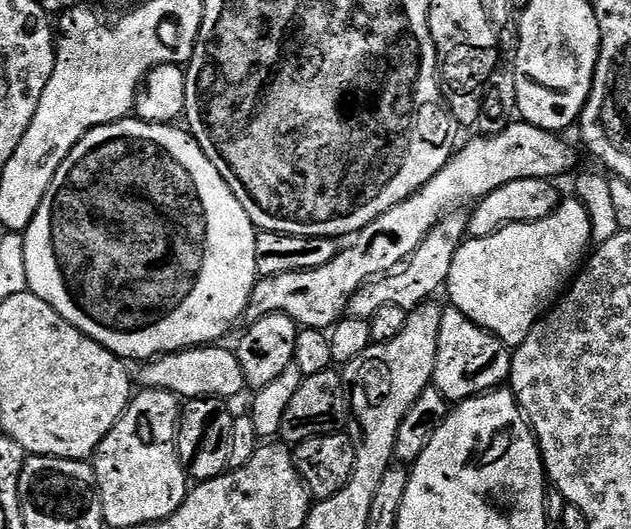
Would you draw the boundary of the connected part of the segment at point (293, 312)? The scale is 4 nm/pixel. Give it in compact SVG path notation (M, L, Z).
M515 121L500 133L479 134L477 138L466 144L463 142L444 169L440 169L440 173L436 173L436 177L432 177L432 181L425 183L415 195L400 201L400 205L388 209L363 231L357 232L352 239L354 247L339 250L328 265L259 278L246 306L245 322L251 324L279 314L287 315L299 328L311 327L317 331L333 328L347 314L350 298L365 283L401 267L447 211L466 205L462 203L483 199L488 193L500 189L500 185L508 185L508 181L554 181L557 175L566 175L574 167L574 151L562 140L563 136L531 123Z

